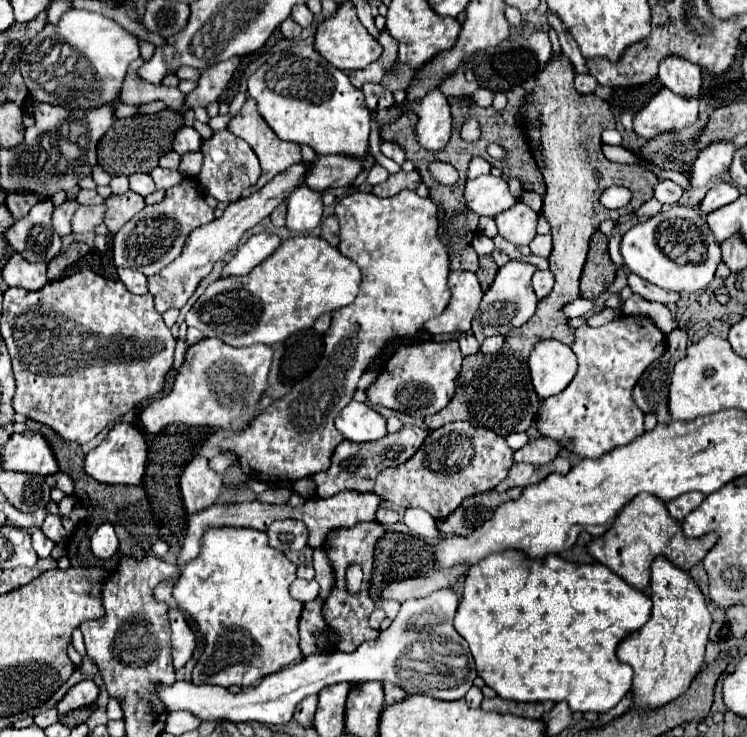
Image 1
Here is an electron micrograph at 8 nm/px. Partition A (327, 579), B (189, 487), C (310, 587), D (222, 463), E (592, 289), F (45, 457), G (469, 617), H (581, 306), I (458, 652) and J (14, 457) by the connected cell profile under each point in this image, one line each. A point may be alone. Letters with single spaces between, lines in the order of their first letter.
A
B
C
D
E
F J
G
H
I

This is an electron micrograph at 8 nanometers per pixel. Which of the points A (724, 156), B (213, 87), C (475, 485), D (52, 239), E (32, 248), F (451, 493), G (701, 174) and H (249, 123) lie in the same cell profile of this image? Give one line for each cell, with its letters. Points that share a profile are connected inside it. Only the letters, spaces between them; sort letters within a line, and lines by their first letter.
A G
B
C F
D E
H

